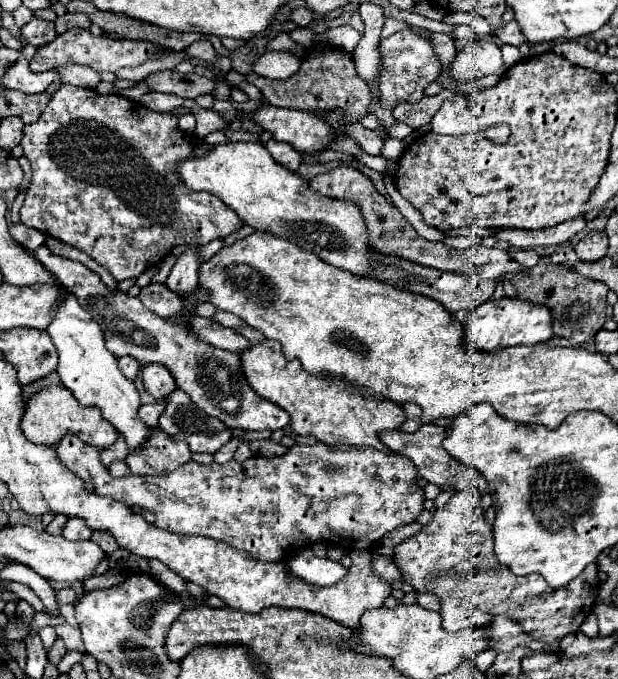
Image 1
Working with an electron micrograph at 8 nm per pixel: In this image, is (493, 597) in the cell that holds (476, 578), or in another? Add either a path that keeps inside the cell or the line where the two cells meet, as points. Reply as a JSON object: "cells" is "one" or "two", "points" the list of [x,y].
{"cells":"one","points":[[491,582]]}

